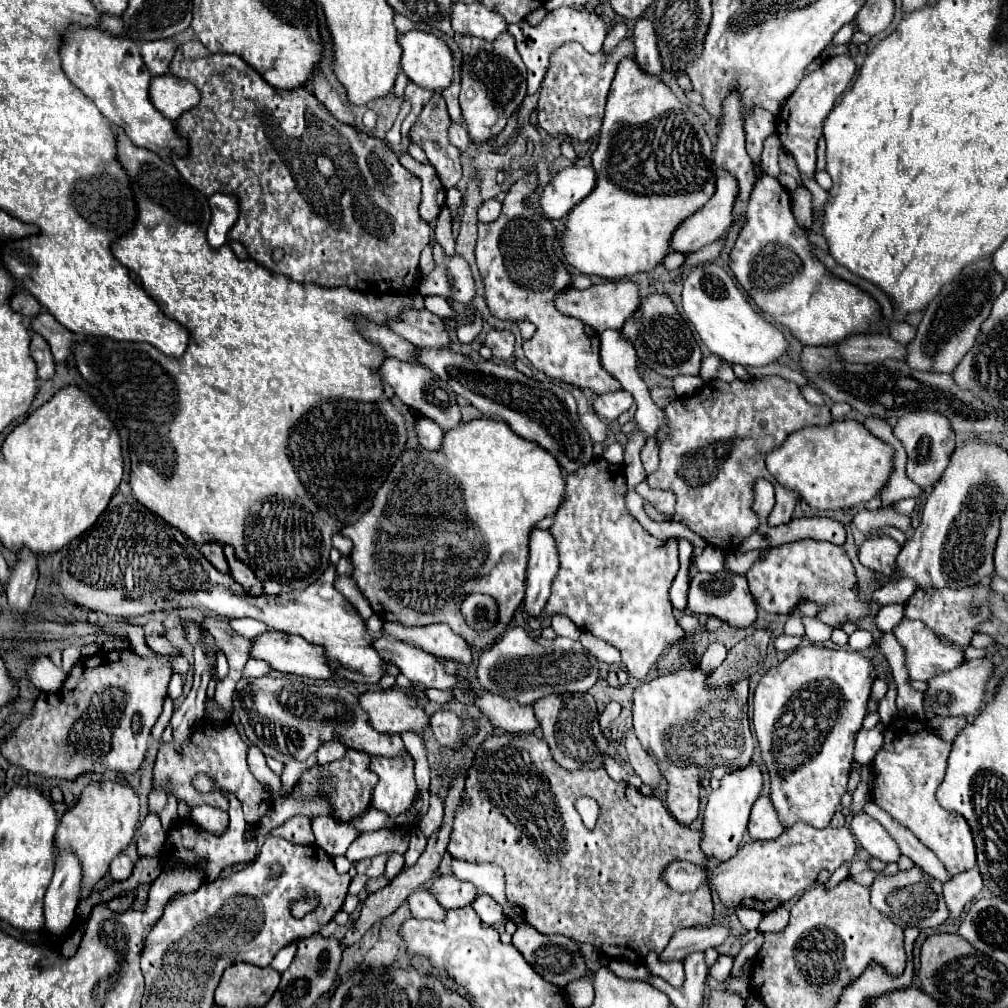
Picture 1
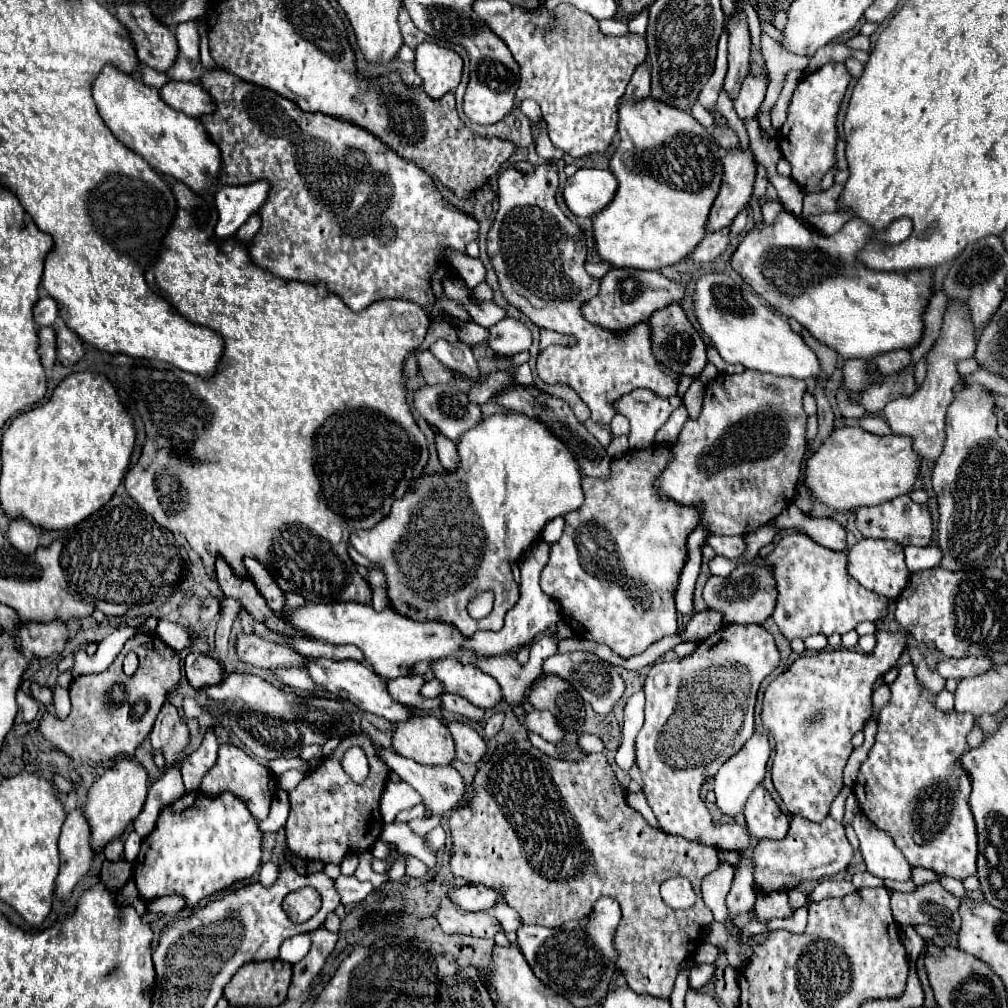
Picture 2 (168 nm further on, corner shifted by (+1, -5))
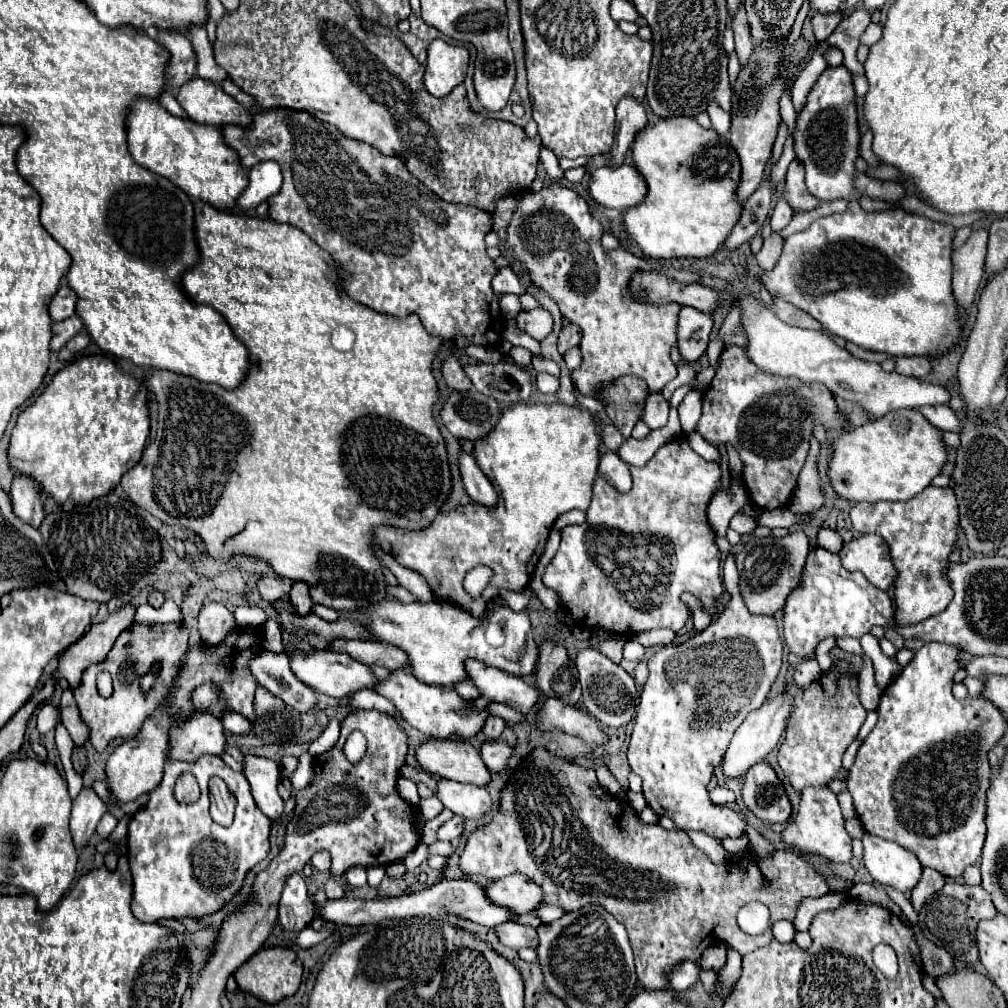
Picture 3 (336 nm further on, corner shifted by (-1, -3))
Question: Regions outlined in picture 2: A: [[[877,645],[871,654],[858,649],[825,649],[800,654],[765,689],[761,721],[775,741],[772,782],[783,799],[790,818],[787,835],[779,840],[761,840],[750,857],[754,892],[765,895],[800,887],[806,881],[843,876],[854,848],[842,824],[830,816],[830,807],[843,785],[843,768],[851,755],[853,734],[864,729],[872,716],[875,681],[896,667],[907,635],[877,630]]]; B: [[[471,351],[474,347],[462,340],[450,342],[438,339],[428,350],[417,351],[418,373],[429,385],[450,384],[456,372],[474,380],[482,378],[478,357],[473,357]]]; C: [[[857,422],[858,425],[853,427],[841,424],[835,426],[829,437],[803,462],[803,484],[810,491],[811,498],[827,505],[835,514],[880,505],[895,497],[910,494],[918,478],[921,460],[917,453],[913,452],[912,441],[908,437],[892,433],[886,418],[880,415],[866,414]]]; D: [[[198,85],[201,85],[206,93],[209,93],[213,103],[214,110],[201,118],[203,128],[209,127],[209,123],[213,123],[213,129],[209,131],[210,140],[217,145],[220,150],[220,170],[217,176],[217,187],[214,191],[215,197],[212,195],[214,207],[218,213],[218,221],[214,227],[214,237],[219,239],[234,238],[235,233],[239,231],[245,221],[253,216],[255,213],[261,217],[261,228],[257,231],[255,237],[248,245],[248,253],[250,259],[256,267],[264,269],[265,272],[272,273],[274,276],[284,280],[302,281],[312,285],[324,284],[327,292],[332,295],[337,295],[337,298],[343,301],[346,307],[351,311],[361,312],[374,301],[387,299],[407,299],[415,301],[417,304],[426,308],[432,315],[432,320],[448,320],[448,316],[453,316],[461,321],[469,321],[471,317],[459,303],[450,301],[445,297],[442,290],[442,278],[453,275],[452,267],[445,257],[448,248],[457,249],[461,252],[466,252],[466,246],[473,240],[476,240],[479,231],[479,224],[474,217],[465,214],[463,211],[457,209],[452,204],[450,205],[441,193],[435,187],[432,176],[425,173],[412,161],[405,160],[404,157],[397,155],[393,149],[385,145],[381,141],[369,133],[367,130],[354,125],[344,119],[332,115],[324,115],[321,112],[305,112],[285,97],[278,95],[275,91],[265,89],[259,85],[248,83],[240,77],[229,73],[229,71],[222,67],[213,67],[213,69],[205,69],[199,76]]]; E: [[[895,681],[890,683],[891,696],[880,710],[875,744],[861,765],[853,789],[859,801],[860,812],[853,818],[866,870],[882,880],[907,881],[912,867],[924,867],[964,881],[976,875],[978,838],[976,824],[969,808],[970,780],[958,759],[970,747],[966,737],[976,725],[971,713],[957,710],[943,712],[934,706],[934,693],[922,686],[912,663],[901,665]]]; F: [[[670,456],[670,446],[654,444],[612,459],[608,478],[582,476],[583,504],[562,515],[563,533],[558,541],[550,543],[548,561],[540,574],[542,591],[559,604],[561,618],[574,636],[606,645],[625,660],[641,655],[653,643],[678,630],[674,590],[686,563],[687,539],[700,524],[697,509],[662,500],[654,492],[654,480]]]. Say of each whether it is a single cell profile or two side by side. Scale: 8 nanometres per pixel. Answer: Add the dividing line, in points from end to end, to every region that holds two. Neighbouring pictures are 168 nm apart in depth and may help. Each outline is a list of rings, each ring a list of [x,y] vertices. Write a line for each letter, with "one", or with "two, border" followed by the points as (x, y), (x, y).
A: two, border (829, 816), (820, 822), (809, 821), (804, 816), (799, 815), (791, 815), (789, 817)
B: two, border (428, 349), (442, 364), (450, 368), (454, 373)
C: two, border (858, 425), (864, 430), (880, 436), (893, 434)
D: two, border (217, 186), (244, 184), (263, 179), (269, 185), (268, 194), (256, 210), (257, 213)
E: two, border (860, 812), (892, 837), (911, 867)
F: one

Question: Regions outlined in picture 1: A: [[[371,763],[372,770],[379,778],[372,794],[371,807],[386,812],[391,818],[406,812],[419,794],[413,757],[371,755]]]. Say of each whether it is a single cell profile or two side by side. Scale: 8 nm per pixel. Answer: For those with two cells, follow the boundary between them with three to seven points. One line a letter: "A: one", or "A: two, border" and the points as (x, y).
A: one

